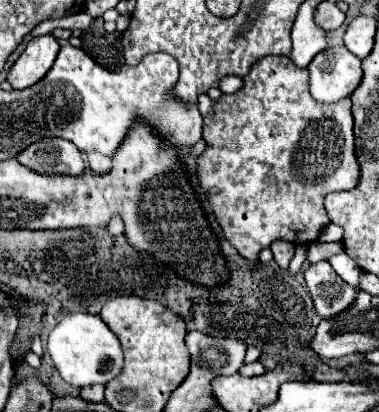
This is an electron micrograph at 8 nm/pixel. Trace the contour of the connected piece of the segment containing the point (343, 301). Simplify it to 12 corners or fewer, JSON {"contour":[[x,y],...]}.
{"contour":[[329,262],[309,264],[305,282],[321,318],[349,308],[357,290]]}

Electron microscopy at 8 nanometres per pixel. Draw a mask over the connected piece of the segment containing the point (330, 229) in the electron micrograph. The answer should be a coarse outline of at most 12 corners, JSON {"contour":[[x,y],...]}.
{"contour":[[335,224],[321,232],[323,242],[341,242],[343,230]]}

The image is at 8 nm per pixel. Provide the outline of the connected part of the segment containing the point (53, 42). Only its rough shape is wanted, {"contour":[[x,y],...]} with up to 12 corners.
{"contour":[[55,36],[33,38],[11,66],[15,90],[43,80],[59,52]]}

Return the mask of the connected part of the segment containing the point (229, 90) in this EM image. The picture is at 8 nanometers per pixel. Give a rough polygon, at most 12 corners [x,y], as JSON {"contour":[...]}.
{"contour":[[239,76],[221,78],[221,88],[225,94],[233,94],[243,86]]}

